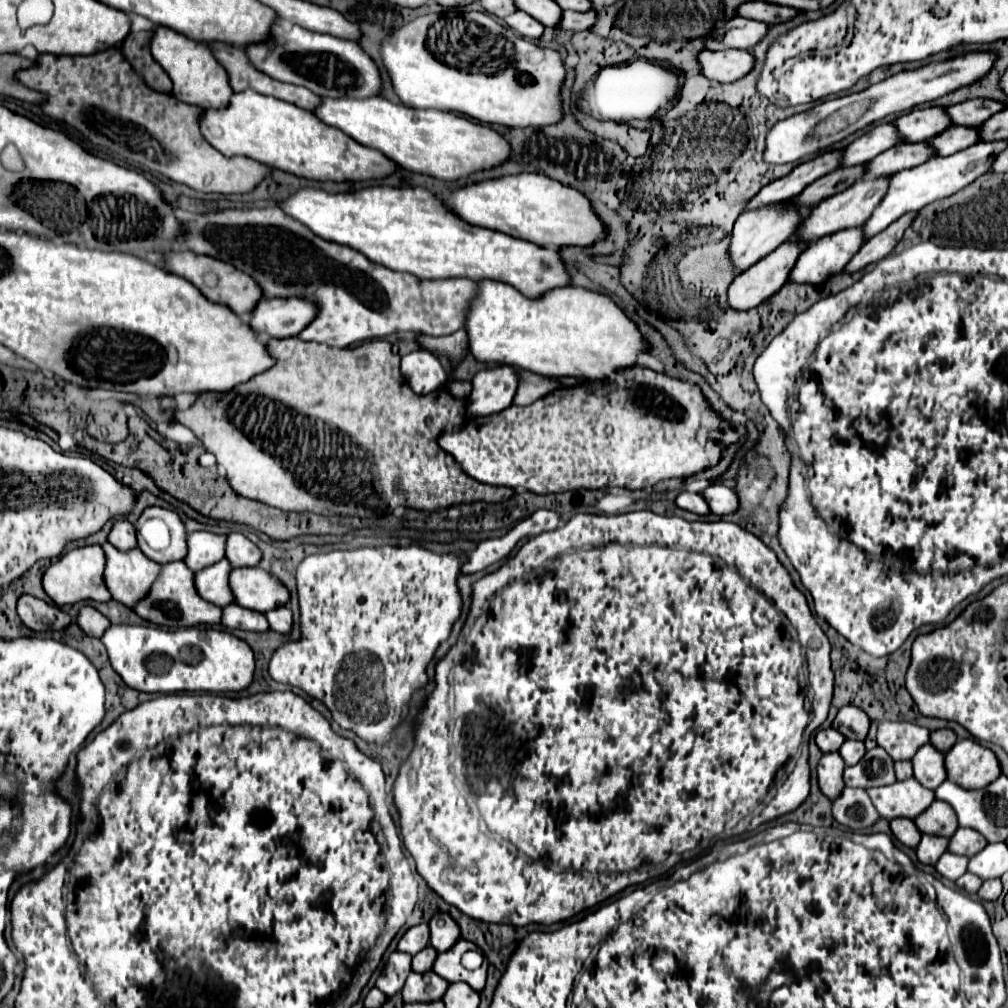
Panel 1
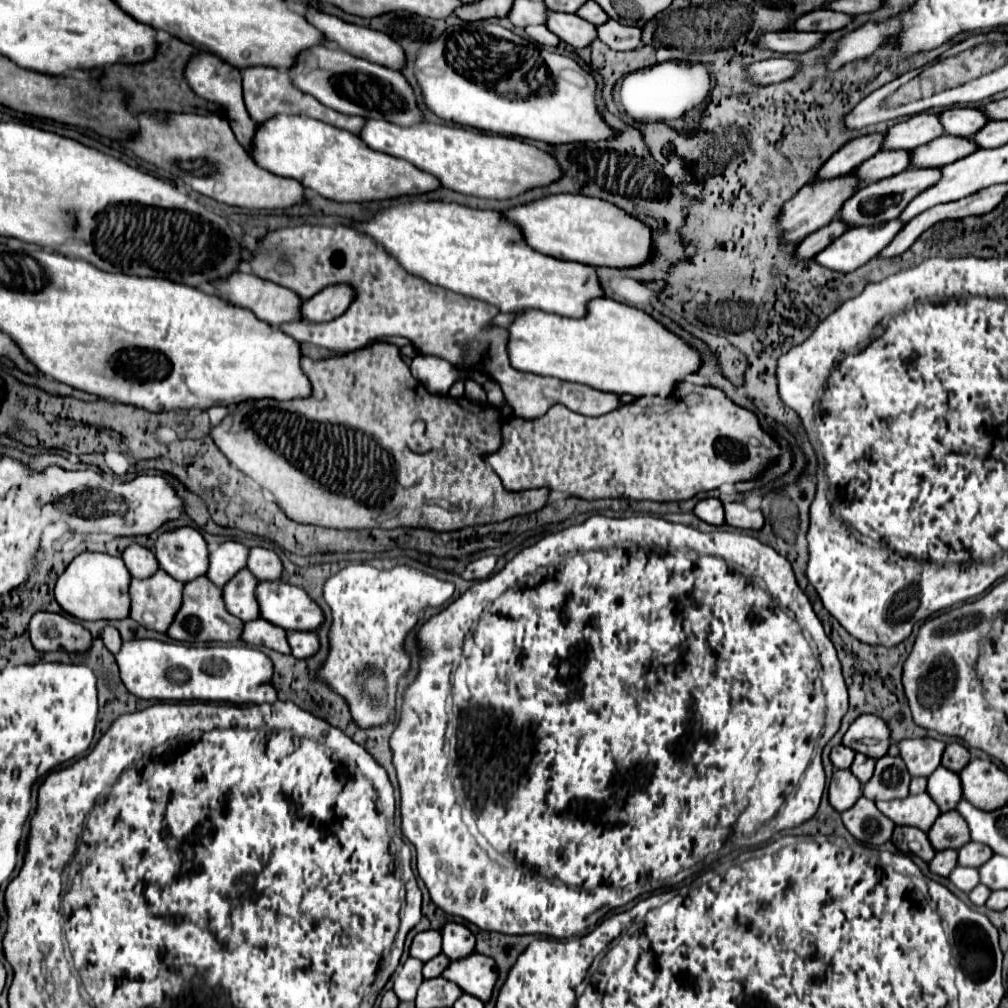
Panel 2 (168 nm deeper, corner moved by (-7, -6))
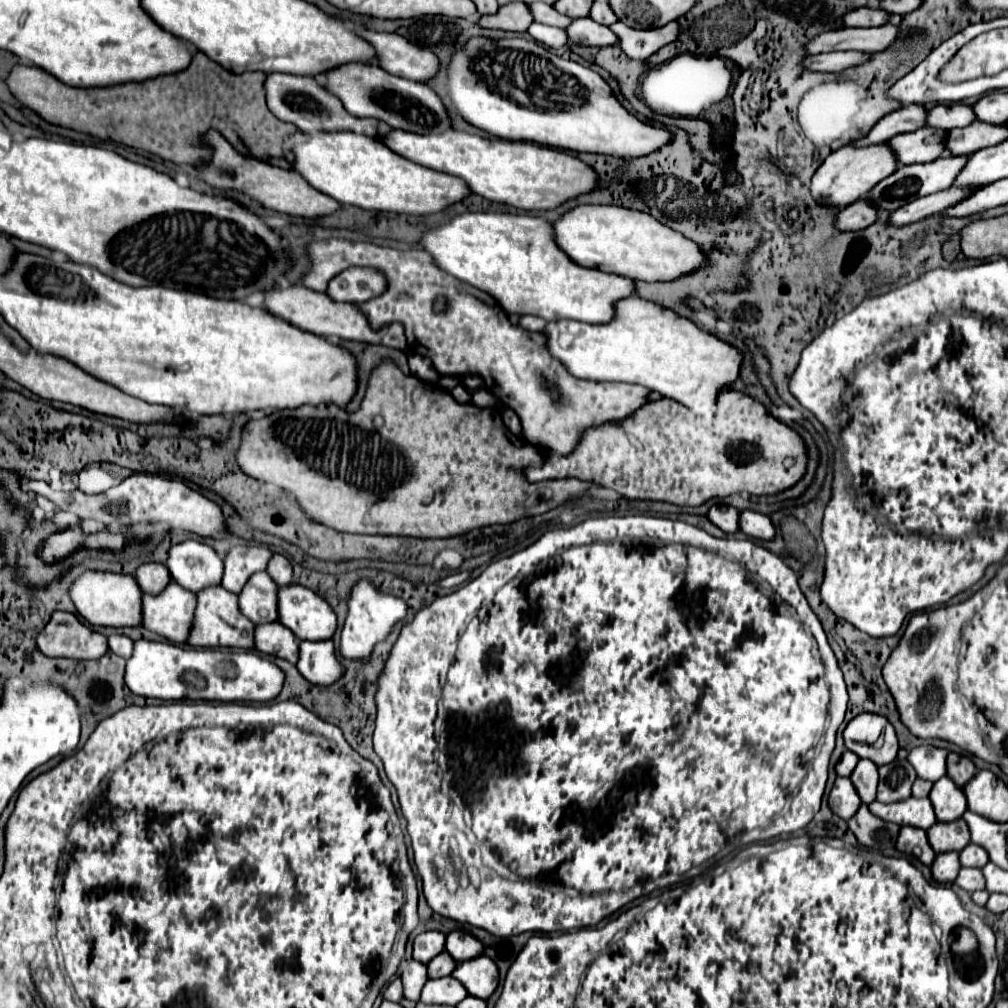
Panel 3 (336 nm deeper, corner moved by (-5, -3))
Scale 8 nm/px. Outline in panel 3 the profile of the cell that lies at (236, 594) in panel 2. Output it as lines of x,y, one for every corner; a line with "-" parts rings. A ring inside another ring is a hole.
265,571
255,573
239,593
239,609
255,625
277,621
277,589

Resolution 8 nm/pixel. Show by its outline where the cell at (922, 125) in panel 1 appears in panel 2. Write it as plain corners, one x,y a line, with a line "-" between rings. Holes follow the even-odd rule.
949,108
939,114
943,132
959,138
971,138
979,128
987,124
987,118
981,110
975,108

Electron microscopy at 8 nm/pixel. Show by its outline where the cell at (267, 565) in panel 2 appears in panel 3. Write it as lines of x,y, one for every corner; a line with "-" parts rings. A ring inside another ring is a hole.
277,553
273,555
273,559
269,561
269,567
267,567
267,573
273,577
273,581
279,587
293,583
293,567
283,555
277,555

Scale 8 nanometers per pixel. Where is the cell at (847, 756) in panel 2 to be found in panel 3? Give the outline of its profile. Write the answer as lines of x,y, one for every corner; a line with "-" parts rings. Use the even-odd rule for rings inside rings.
845,751
845,753
843,753
843,757
841,757
841,761
835,765
837,775
841,775
841,777
849,777
849,775
853,773
853,769
855,769
857,761
859,761
859,757
857,757
855,753

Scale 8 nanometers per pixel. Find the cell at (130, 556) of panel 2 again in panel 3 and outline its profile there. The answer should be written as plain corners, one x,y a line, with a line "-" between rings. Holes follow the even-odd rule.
159,563
141,565
137,569
135,579
143,593
161,593
161,589
165,589
165,585
169,585
171,581
169,569
165,569
165,565
159,565

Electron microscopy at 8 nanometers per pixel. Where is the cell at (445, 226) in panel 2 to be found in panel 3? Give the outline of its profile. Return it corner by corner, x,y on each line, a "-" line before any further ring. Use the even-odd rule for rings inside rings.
463,213
453,221
449,221
447,225
441,225
425,233
421,243
435,257
437,265
443,271
489,293
507,313
537,315
545,321
573,319
583,323
605,325
615,317
615,303
635,293
635,283
627,277
601,273
597,269
587,269
573,263
557,247
551,223
539,217
509,215
509,213

